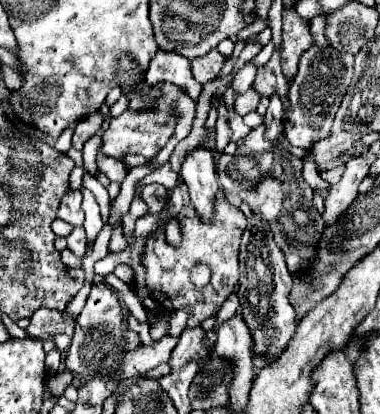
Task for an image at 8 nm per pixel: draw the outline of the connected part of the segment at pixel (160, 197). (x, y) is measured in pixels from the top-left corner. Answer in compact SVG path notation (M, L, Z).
M151 183L151 185L143 185L141 191L139 191L139 195L147 203L149 213L159 213L159 211L165 209L169 191L163 185L159 185L159 183Z

